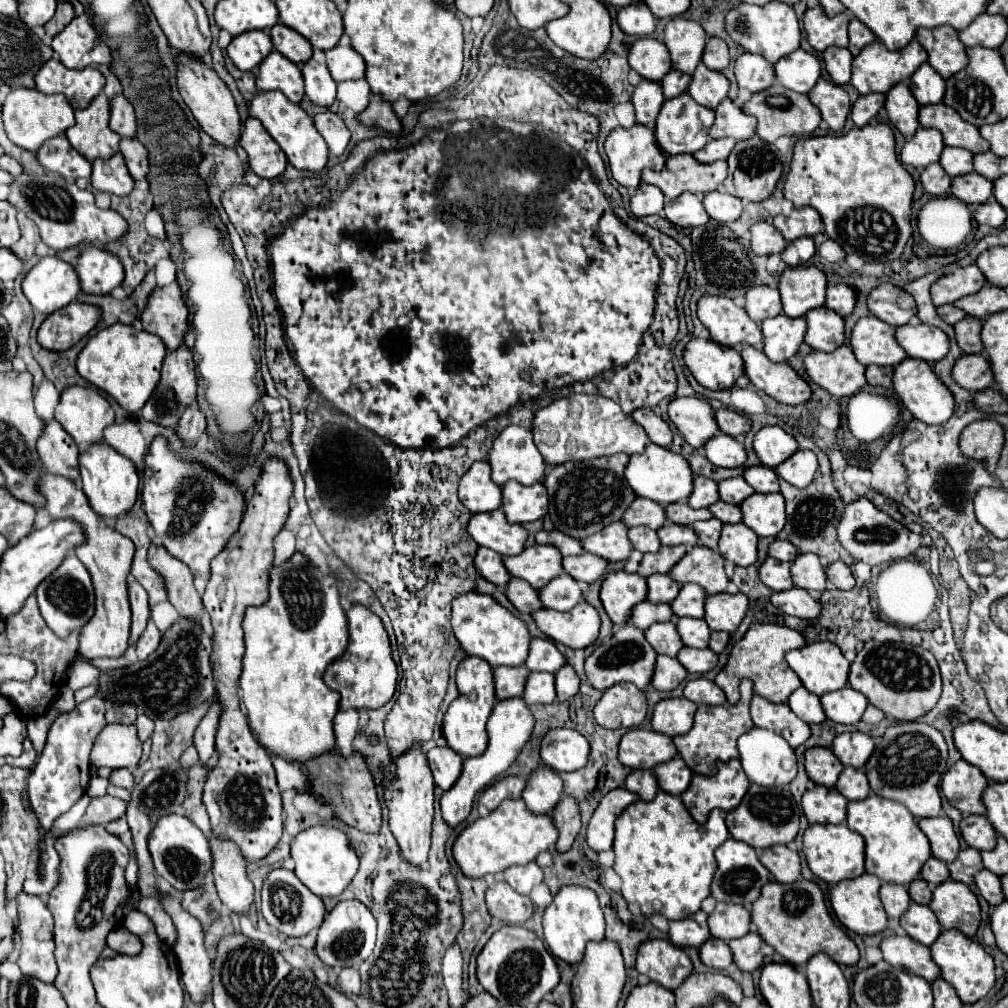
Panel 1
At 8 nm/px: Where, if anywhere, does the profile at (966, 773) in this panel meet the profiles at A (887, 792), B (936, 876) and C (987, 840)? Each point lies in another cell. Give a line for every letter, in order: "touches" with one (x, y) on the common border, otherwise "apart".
A: touches (940, 783)
B: apart
C: touches (973, 814)

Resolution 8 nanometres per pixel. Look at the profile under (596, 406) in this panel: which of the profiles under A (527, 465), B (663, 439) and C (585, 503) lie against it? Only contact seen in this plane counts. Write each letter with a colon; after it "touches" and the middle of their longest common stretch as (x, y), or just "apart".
A: touches (537, 449)
B: touches (641, 426)
C: touches (589, 459)

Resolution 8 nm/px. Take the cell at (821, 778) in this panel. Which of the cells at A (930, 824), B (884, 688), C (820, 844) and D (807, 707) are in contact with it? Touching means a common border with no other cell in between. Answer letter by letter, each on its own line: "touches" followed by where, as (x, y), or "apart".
A: apart
B: apart
C: apart
D: apart

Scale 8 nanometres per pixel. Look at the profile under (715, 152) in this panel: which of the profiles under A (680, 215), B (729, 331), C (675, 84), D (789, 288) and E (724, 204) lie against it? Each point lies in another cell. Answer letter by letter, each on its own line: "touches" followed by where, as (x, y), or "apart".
A: apart
B: apart
C: apart
D: apart
E: apart

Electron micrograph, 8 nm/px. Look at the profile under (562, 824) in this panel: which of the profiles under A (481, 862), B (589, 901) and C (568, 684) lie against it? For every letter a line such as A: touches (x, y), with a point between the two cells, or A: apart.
A: touches (556, 829)
B: apart
C: apart

